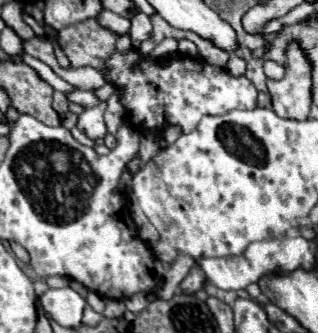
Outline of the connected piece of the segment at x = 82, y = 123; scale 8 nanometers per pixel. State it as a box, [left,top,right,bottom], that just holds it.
[78,102,106,140]

